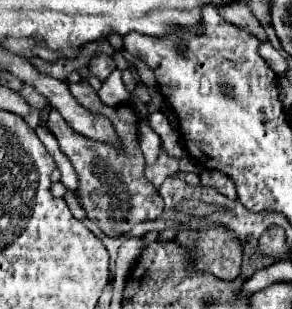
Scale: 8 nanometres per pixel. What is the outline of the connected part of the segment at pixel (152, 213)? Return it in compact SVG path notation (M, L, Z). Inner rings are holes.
M82 80L80 84L70 84L70 92L80 106L110 118L110 122L114 124L122 140L122 148L114 148L102 142L92 142L90 138L76 134L56 110L50 110L46 126L56 136L60 150L70 158L76 170L78 176L76 196L82 208L86 210L86 216L92 222L96 222L106 236L114 236L114 238L128 234L140 222L156 220L164 210L164 200L160 196L154 196L156 188L144 178L144 156L138 146L138 114L124 104L114 108L104 106L96 90L86 80Z

